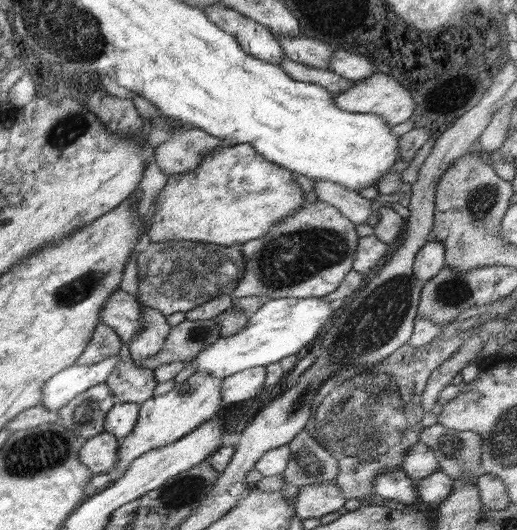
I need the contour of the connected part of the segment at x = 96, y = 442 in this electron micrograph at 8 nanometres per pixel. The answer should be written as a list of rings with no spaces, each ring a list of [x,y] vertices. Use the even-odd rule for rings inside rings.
[[[103,432],[95,437],[88,438],[81,448],[79,459],[98,475],[108,472],[119,461],[119,440],[112,433]]]

